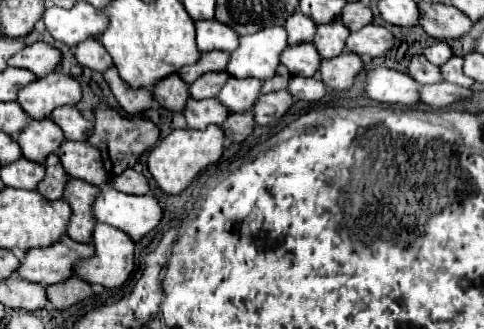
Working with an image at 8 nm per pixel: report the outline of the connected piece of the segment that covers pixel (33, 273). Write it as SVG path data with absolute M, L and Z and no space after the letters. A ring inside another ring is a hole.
M60 238L54 246L28 250L18 276L28 282L52 286L74 274L74 264L94 256L92 244L80 244L72 238Z

